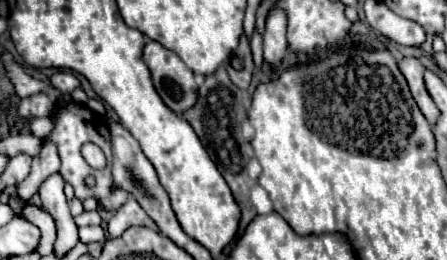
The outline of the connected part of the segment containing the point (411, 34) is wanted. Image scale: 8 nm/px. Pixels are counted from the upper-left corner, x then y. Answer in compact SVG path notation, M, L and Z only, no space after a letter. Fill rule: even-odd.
M366 16L366 20L380 34L388 36L390 40L394 40L398 44L422 46L424 40L426 40L422 26L418 26L412 20L406 20L406 18L400 18L400 16Z

